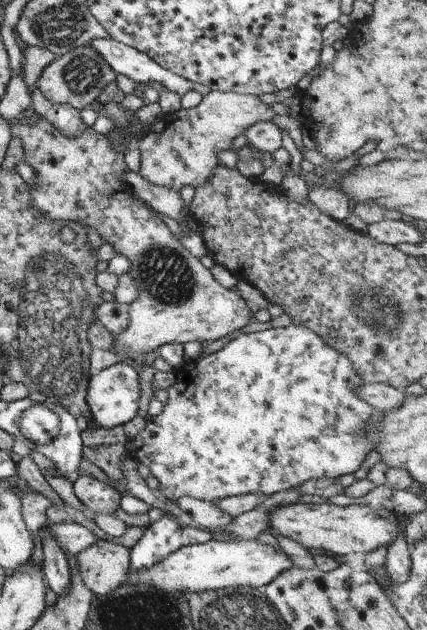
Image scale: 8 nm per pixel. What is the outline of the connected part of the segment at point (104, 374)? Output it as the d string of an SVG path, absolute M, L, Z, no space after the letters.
M120 360L100 370L96 375L89 376L84 399L90 411L91 425L96 428L112 429L130 421L136 415L138 397L140 397L138 373Z

